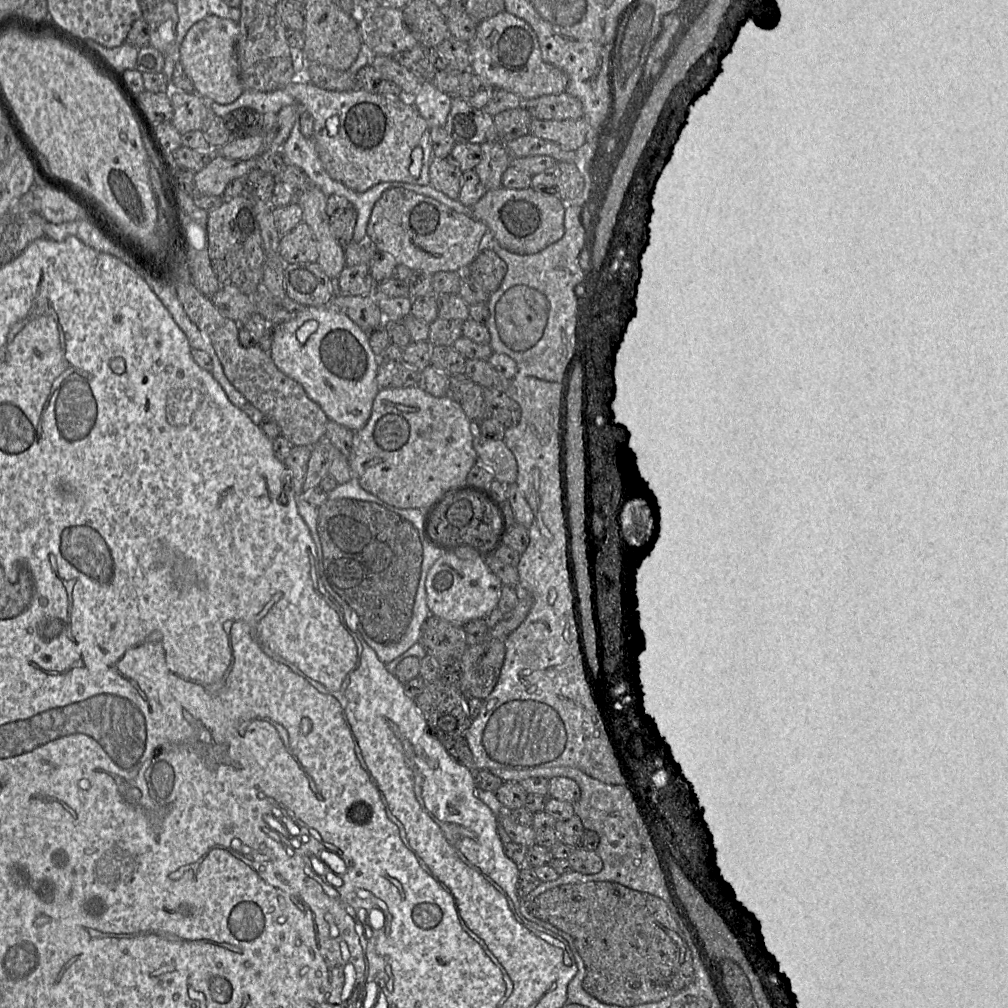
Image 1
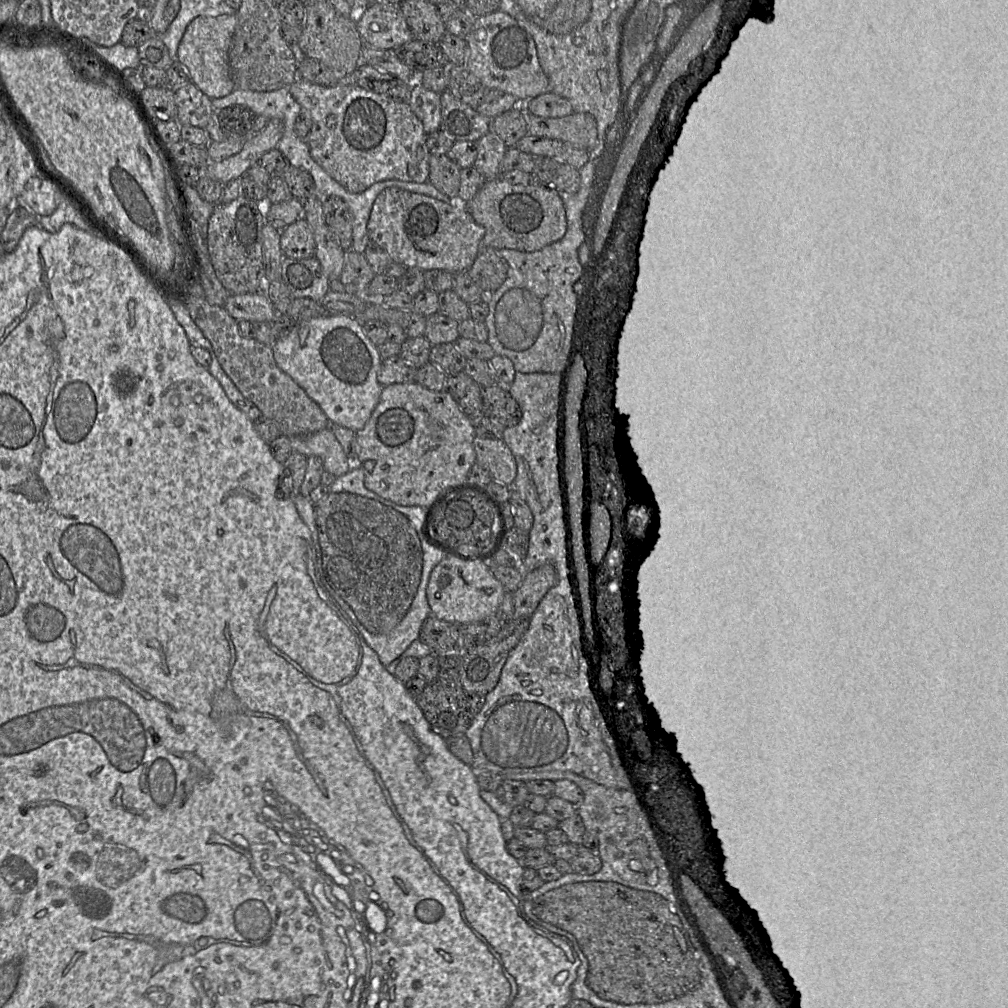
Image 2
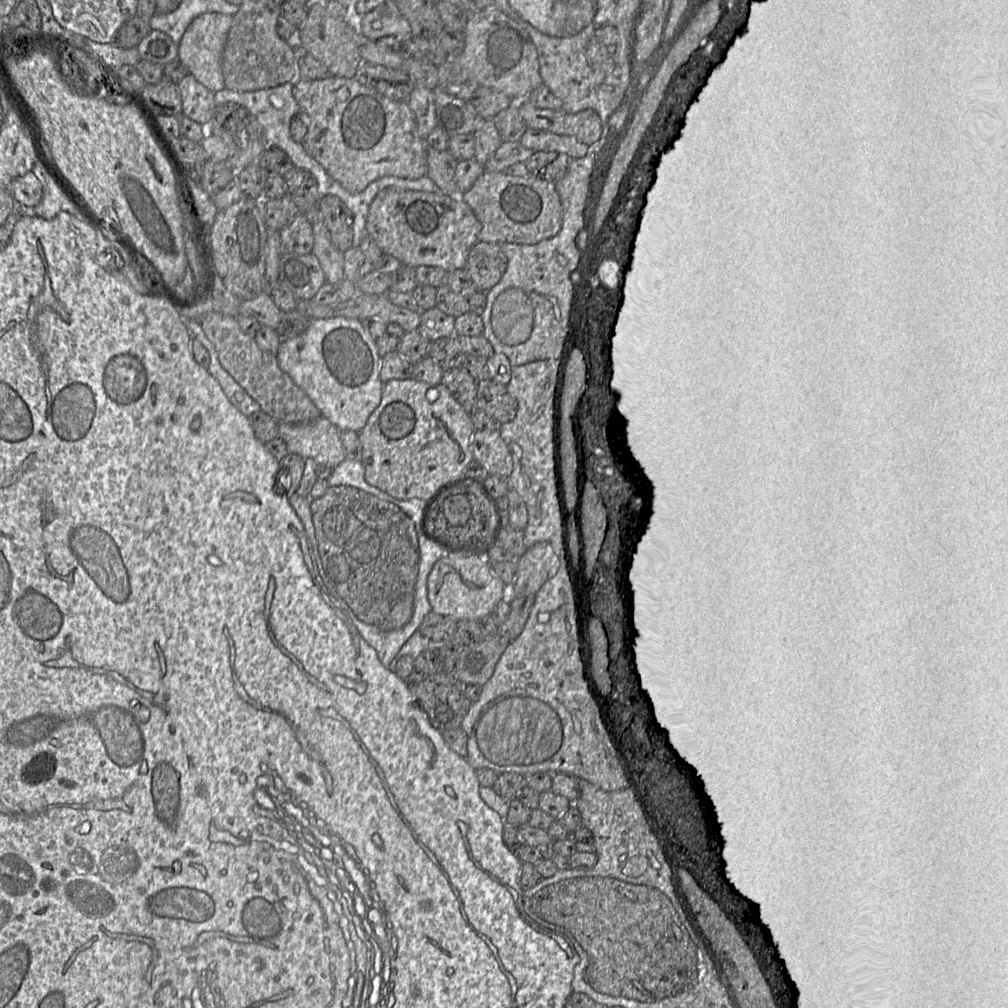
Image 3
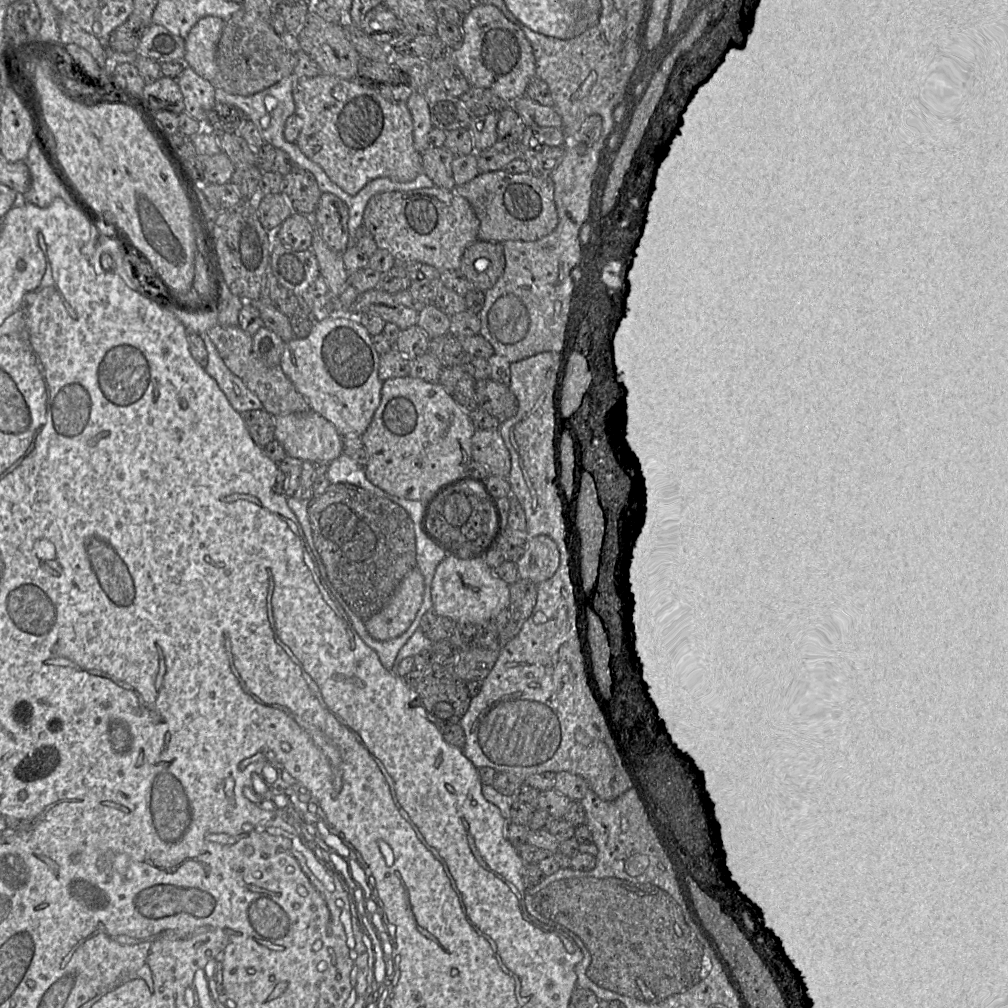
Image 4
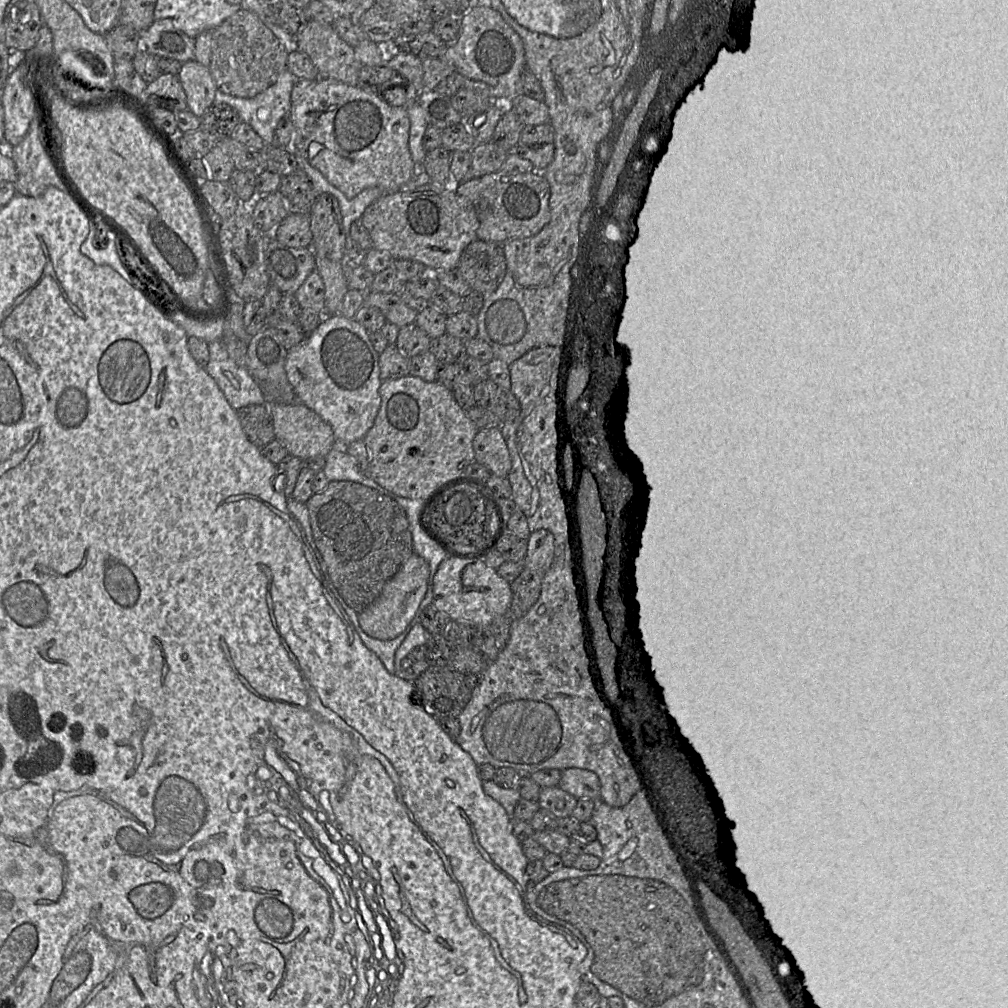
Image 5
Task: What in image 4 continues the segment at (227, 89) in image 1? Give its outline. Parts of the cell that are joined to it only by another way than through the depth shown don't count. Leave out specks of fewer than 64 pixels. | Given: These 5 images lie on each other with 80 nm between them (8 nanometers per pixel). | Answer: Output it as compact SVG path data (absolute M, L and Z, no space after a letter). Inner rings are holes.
M205 16L185 38L184 64L208 81L216 75L215 55L224 24L220 17Z

